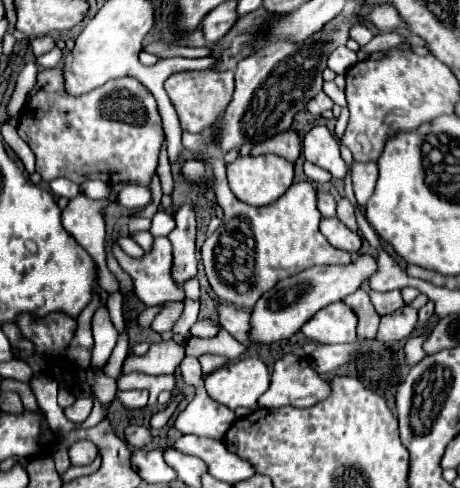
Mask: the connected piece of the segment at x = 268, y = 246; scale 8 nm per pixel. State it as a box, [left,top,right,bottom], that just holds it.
[201,156,351,310]

